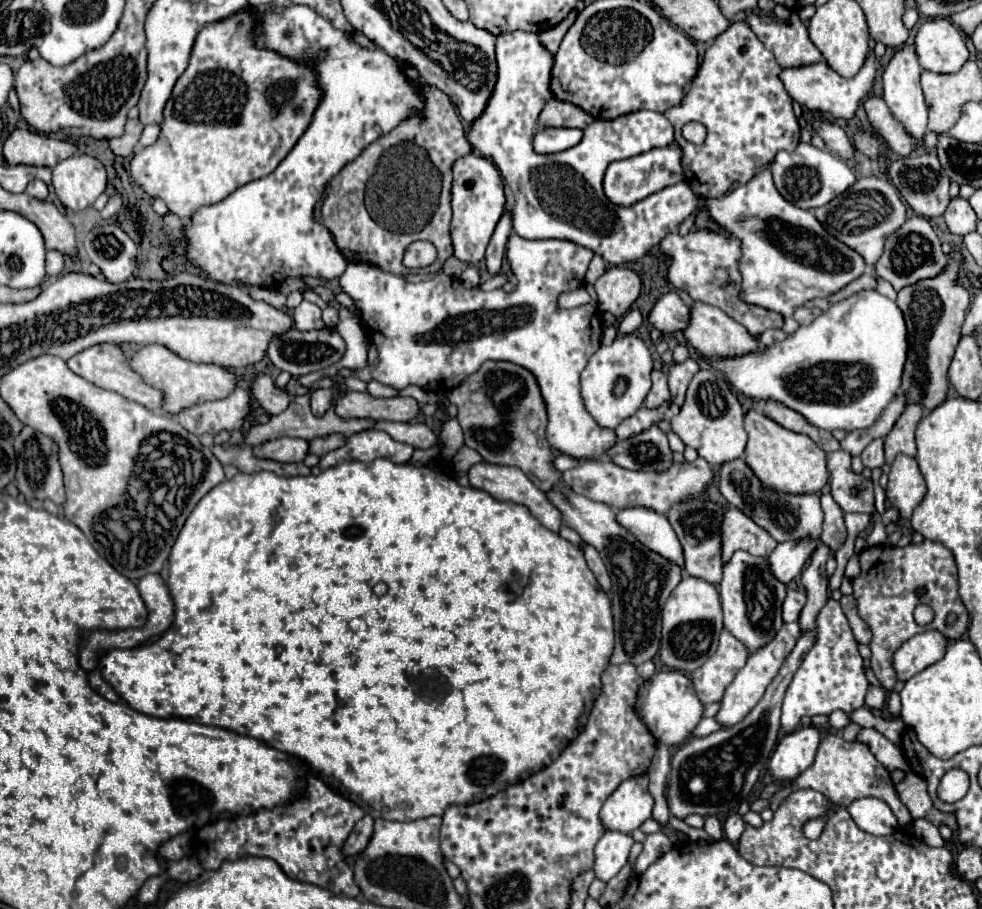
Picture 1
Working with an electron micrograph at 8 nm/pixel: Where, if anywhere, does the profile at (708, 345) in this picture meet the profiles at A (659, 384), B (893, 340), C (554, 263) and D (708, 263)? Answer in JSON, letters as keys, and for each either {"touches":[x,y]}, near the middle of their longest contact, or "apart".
{"A":"apart","B":{"touches":[727,356]},"C":"apart","D":{"touches":[727,315]}}

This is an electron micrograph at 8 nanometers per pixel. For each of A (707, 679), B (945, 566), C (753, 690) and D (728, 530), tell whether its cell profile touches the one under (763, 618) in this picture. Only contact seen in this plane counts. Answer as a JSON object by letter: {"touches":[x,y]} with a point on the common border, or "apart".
{"A":{"touches":[737,639]},"B":"apart","C":{"touches":[770,641]},"D":{"touches":[745,551]}}

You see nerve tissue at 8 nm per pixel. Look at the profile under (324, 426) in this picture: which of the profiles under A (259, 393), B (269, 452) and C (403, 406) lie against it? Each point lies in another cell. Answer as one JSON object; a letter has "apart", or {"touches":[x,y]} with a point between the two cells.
{"A":{"touches":[284,409]},"B":{"touches":[281,436]},"C":{"touches":[350,418]}}

